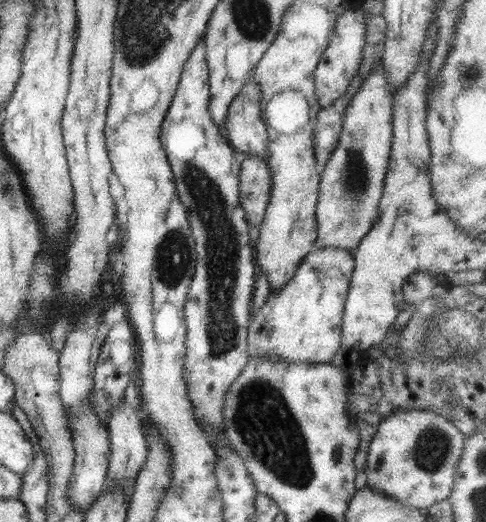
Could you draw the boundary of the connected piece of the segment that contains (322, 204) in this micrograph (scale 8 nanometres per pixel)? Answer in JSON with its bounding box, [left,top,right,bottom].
[315,61,393,251]

